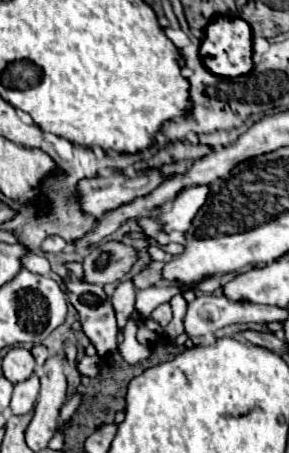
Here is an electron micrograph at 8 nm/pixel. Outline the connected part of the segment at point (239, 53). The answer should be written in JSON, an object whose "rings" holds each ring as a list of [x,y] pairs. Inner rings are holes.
{"rings":[[[218,16],[204,30],[204,40],[200,44],[200,58],[202,58],[202,64],[206,66],[206,70],[210,70],[216,76],[238,78],[242,74],[248,74],[252,70],[252,32],[250,32],[250,26],[242,18]]]}

